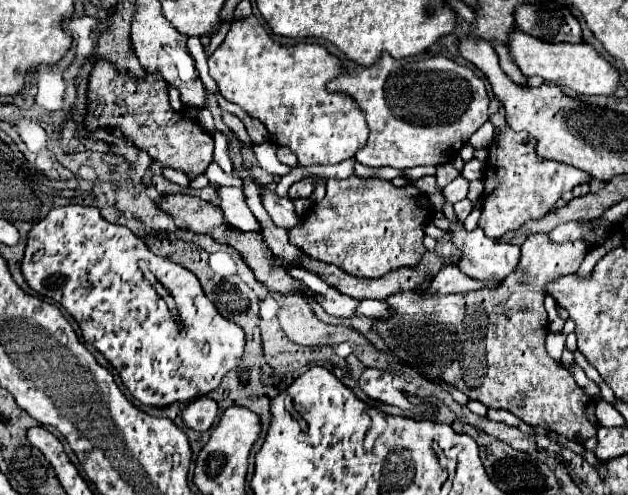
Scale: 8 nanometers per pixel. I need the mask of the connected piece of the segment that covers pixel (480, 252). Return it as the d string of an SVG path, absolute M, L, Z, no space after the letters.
M438 212L434 216L436 228L446 232L454 244L454 248L460 252L460 270L466 272L466 276L474 276L476 280L504 280L508 274L514 272L518 260L520 260L520 246L516 244L500 244L494 238L484 236L482 228L476 228L468 232L460 220L448 220L444 212Z

